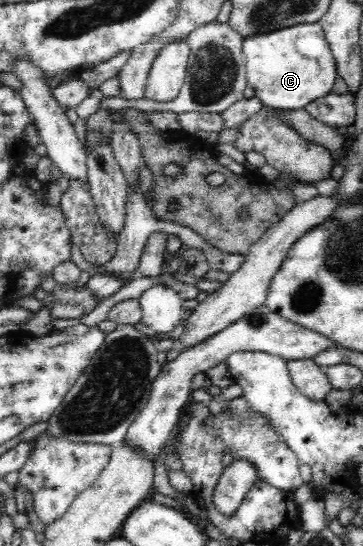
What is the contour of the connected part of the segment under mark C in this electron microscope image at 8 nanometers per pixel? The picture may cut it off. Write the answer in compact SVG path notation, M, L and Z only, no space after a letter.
M320 22L299 24L283 29L275 29L271 33L255 33L242 37L241 51L245 62L247 85L254 89L255 97L260 99L264 107L276 109L301 109L327 95L335 81L335 63L331 48L323 35Z

